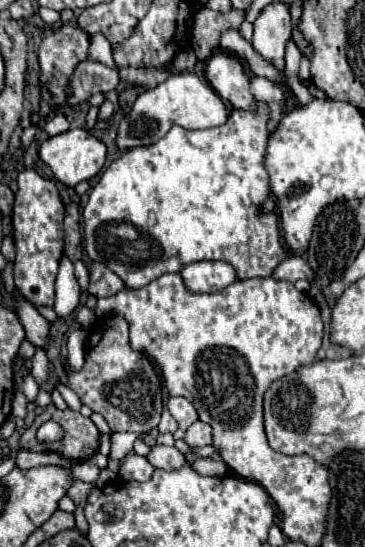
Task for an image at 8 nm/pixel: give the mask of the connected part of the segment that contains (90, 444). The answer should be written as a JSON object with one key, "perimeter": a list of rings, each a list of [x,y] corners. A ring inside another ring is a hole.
{"perimeter":[[[49,404],[45,408],[45,414],[41,416],[41,420],[55,420],[65,428],[65,438],[57,444],[41,444],[41,450],[49,450],[49,452],[57,452],[65,458],[71,460],[89,460],[97,448],[99,448],[99,430],[97,426],[89,420],[83,418],[79,412],[67,408],[67,410],[57,410],[53,404]]]}

